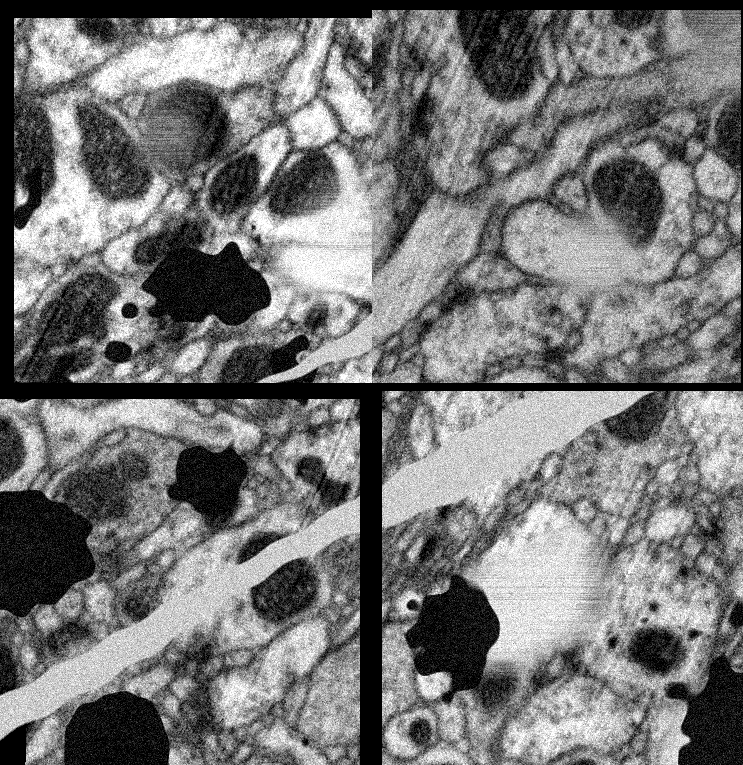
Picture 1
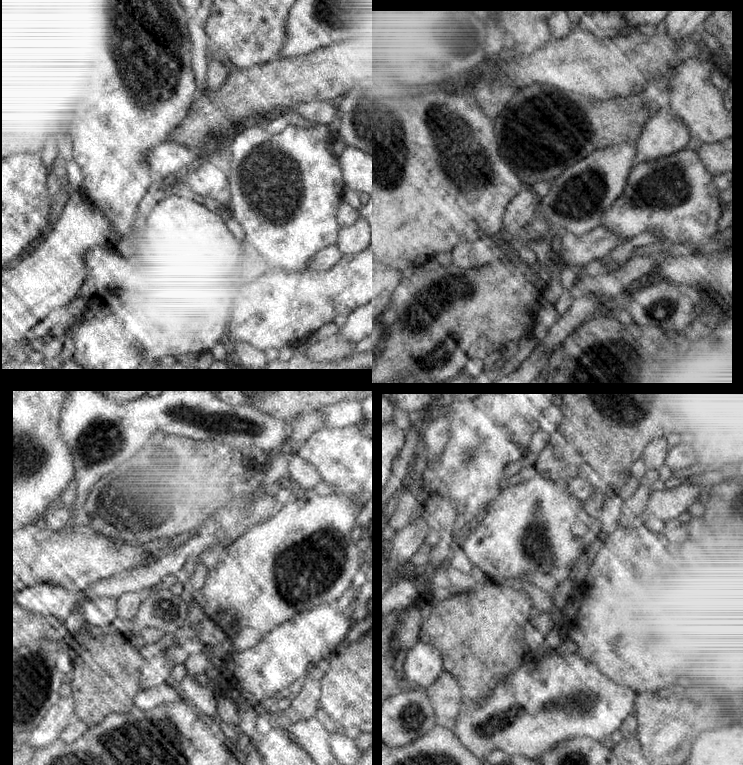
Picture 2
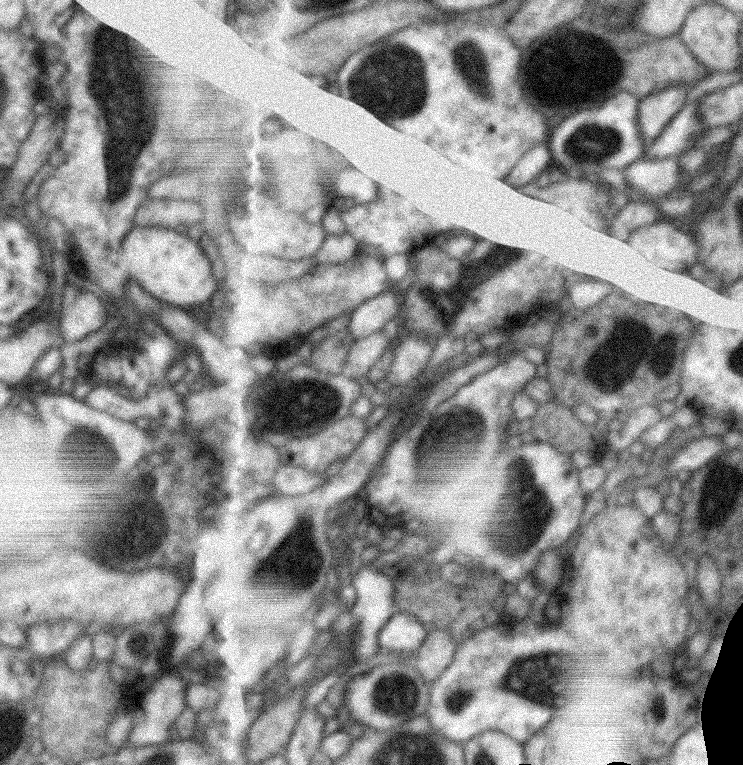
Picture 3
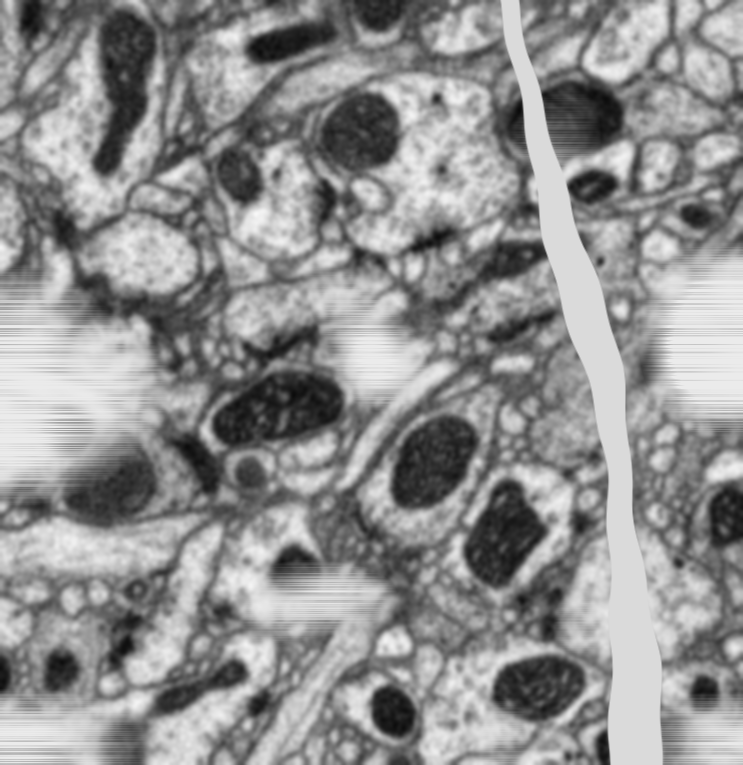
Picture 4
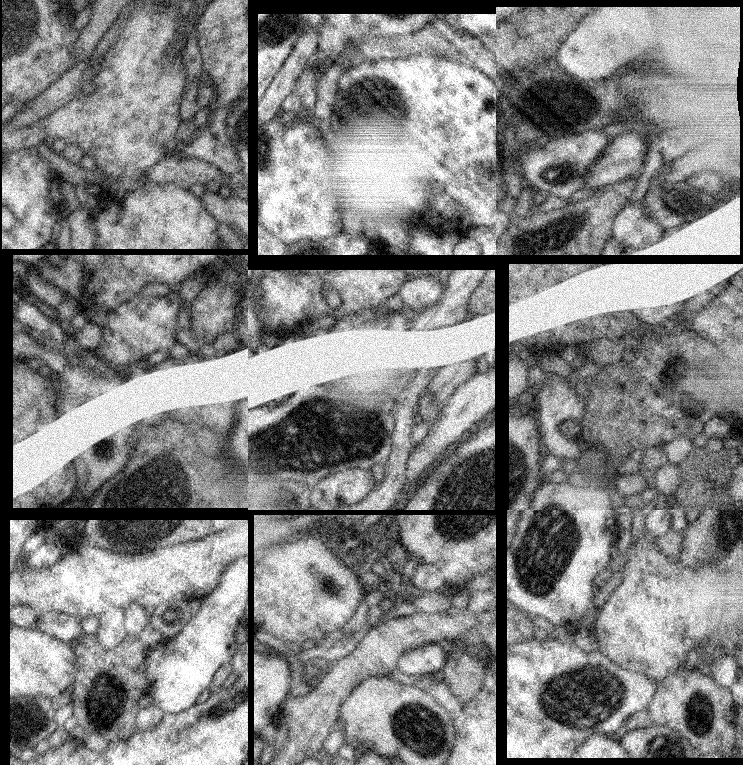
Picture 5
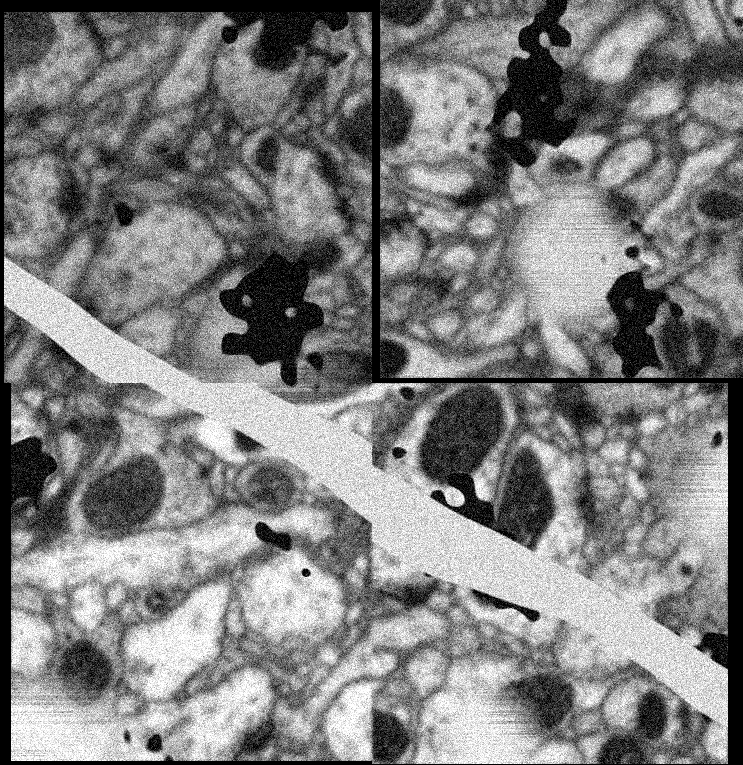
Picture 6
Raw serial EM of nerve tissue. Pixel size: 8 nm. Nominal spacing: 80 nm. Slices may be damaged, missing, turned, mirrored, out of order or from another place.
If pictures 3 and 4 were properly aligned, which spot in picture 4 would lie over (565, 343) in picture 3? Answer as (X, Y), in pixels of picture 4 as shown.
(556, 358)

